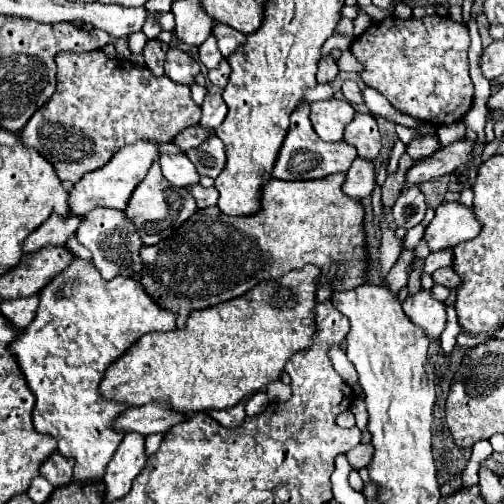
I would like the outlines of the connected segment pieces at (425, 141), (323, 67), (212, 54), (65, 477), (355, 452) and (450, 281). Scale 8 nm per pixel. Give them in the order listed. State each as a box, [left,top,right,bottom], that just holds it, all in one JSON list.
[[406,134,440,158],[318,54,338,84],[200,32,222,68],[40,452,74,488],[346,444,374,470],[432,266,460,288]]

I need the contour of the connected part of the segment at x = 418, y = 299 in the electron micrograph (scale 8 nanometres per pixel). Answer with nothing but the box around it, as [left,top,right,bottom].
[402,288,446,338]

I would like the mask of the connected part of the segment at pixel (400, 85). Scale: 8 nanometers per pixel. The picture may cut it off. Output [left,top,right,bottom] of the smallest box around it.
[350,14,474,126]

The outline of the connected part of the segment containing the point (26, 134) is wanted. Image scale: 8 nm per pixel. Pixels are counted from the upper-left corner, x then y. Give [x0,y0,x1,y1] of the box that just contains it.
[20,50,200,184]

